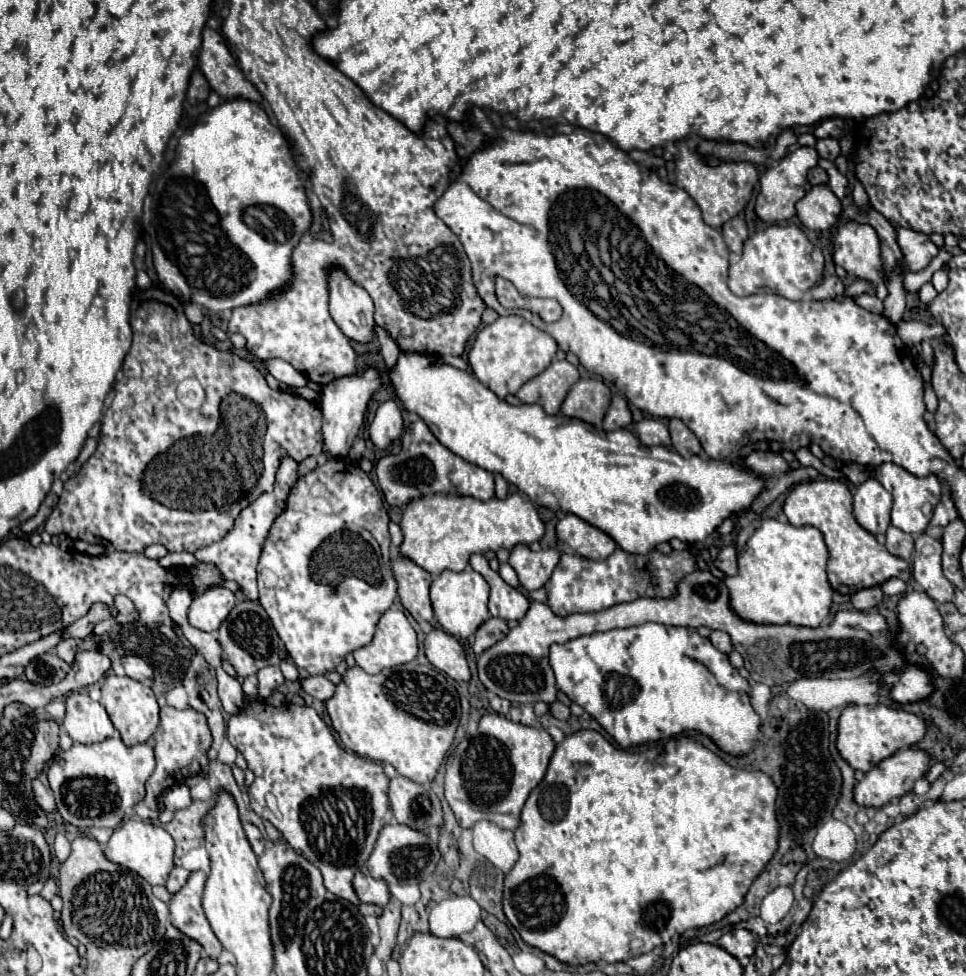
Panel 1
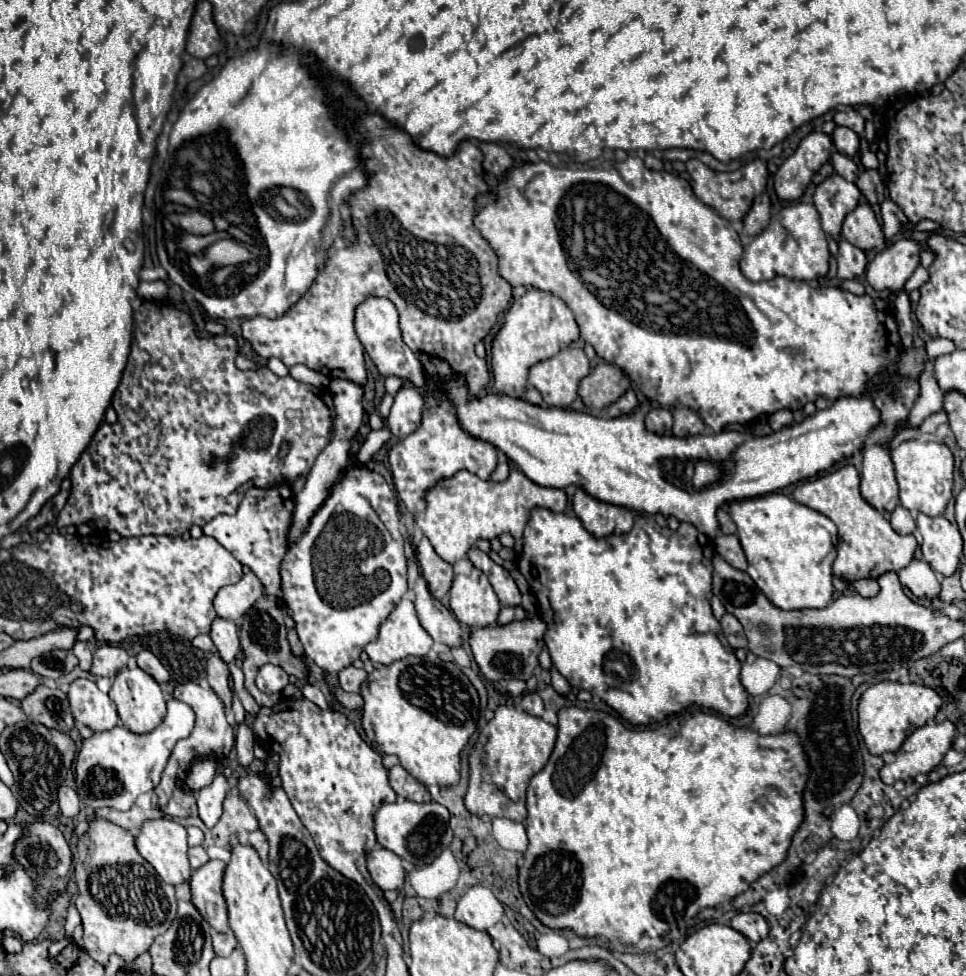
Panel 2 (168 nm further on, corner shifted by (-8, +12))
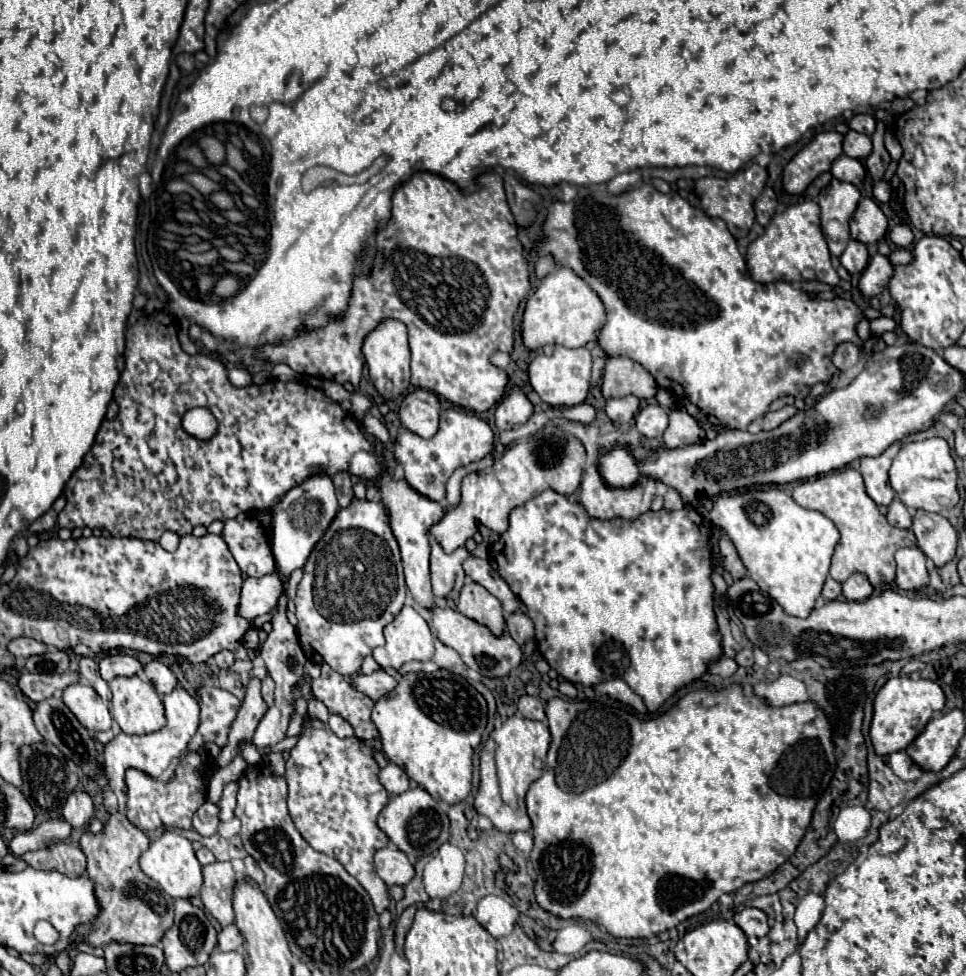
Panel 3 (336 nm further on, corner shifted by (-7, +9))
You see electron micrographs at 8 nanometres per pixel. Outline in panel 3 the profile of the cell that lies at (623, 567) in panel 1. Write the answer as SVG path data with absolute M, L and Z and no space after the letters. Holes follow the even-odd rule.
M543 490L523 506L517 506L509 514L509 528L499 536L499 546L501 554L495 554L495 546L491 548L491 556L497 562L501 578L509 584L515 596L527 606L527 614L535 624L535 642L541 652L541 656L549 662L553 670L557 670L563 678L571 682L579 682L583 686L593 686L599 682L607 682L611 678L621 678L625 680L645 702L647 712L637 712L639 714L654 713L669 696L675 694L677 688L689 684L691 680L699 678L705 674L707 666L711 660L717 660L721 656L721 634L717 630L717 620L713 614L713 582L711 582L711 524L691 506L685 506L681 510L671 510L667 512L661 508L659 512L645 512L639 518L625 520L625 518L611 518L611 520L599 520L591 518L587 510L579 502L569 502L565 494L559 494L555 490Z

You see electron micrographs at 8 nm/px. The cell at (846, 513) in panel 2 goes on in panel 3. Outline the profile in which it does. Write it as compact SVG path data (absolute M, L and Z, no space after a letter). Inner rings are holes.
M853 468L799 482L793 488L793 500L803 508L815 508L823 512L839 528L841 538L835 546L835 554L831 560L831 576L837 582L845 582L849 574L861 572L869 578L873 588L889 584L895 580L895 552L903 546L915 544L913 532L899 530L887 522L887 518L879 512L877 504L867 496L861 474Z

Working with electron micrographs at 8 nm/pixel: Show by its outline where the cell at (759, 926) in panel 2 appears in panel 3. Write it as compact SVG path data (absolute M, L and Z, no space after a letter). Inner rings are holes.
M743 908L735 914L735 924L747 934L747 936L765 936L769 932L769 918L759 908Z

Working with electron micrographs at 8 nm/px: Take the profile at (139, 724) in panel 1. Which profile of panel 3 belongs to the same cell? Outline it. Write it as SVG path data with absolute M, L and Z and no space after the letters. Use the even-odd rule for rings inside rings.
M139 676L115 678L113 682L109 682L109 688L113 692L111 716L125 734L149 734L149 732L157 732L165 726L163 702L149 682L141 680Z

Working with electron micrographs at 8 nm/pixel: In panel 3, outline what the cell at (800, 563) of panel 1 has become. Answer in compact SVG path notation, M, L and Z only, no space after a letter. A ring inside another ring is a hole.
M773 484L715 496L709 518L727 532L741 562L745 562L749 578L753 578L789 616L807 618L815 600L821 596L831 556L839 542L835 524L825 514L799 506L785 490Z

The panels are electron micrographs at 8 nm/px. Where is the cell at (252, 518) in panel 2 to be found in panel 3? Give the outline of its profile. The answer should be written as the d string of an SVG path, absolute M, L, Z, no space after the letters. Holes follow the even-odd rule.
M269 512L239 514L225 522L223 538L243 574L259 578L275 572L275 560L269 548L269 528Z

